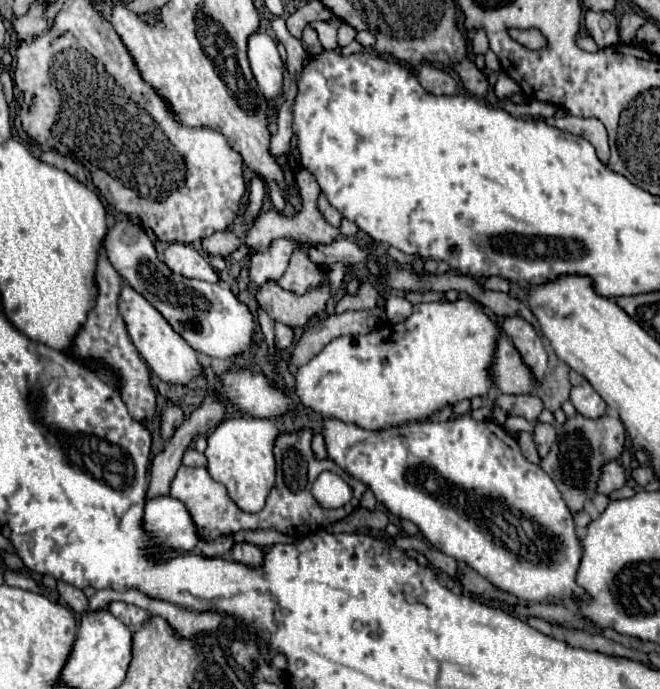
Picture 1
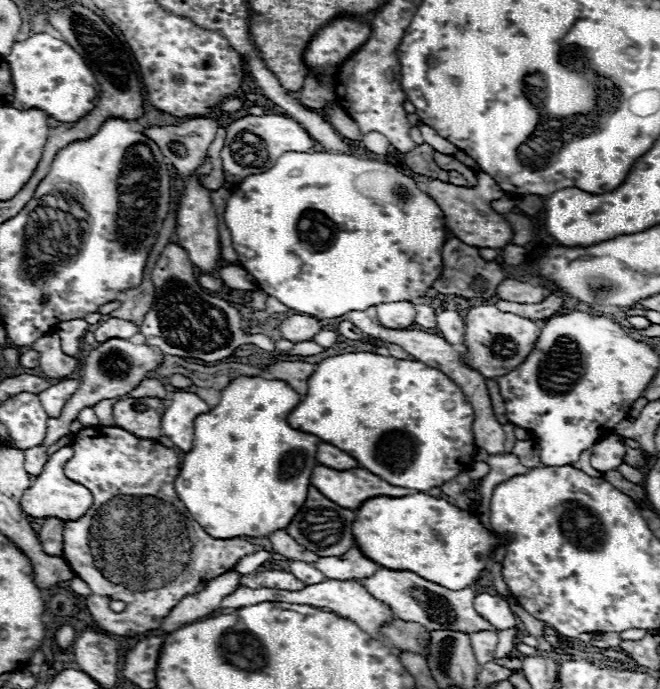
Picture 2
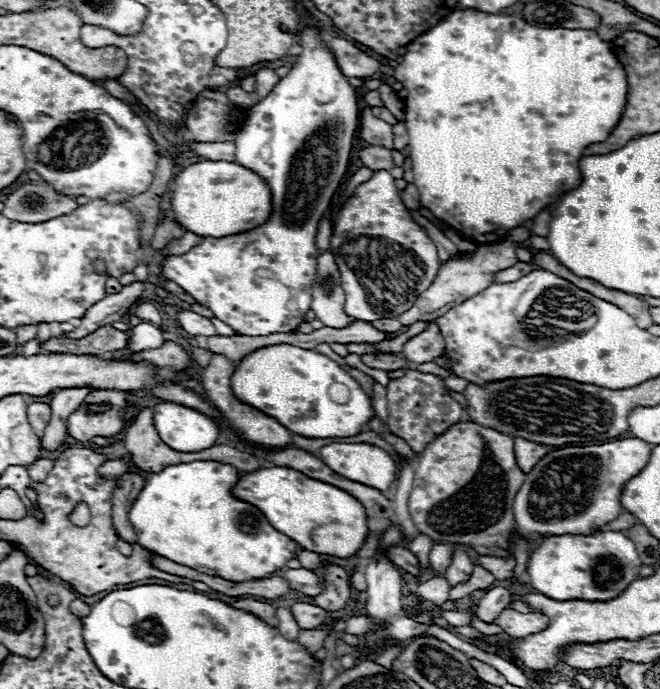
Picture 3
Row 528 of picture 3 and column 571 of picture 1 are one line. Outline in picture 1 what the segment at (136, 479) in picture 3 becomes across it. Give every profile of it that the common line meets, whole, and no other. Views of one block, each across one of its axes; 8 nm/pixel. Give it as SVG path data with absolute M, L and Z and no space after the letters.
M564 116L564 118L546 118L544 120L548 126L556 126L564 132L570 132L574 136L586 138L602 164L608 164L610 158L610 150L608 150L608 136L606 136L606 128L604 124L600 124L600 120L596 118L578 118L578 116Z

